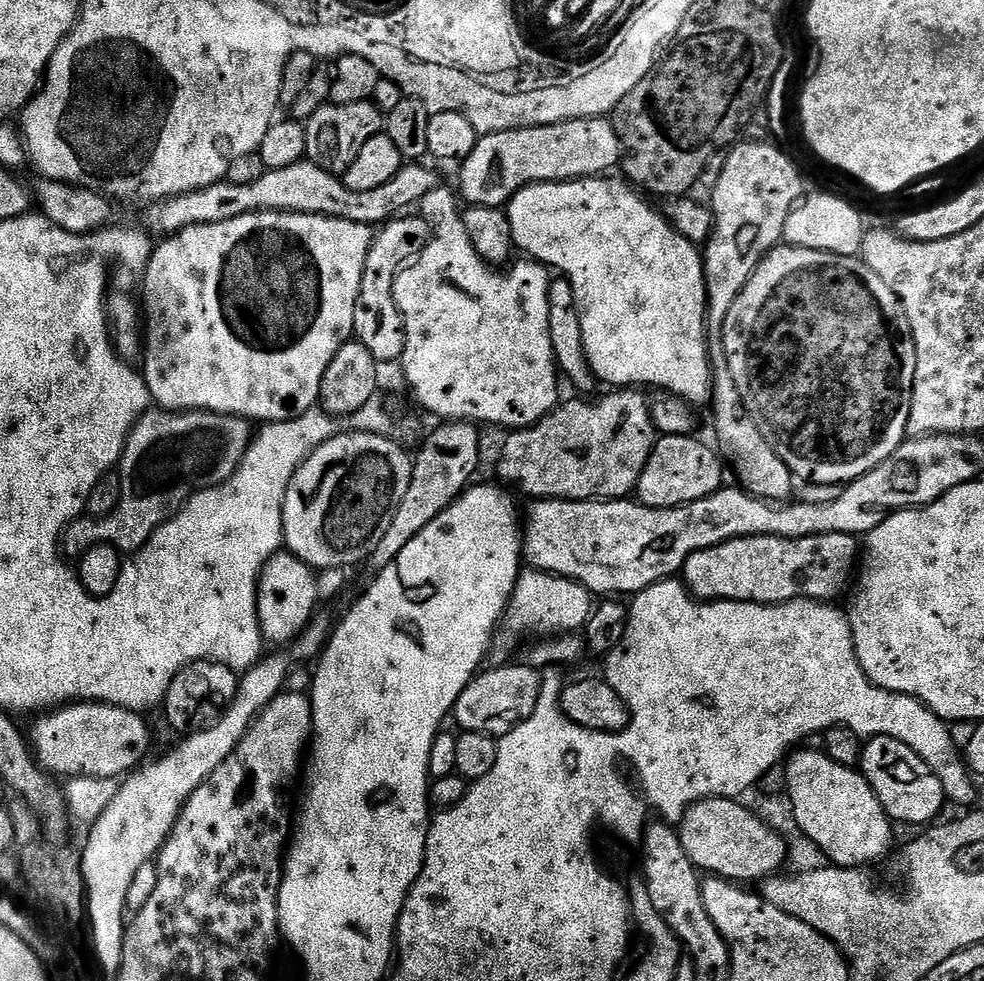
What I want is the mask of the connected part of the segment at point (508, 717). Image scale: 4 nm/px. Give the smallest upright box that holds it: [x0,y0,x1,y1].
[454,662,540,737]

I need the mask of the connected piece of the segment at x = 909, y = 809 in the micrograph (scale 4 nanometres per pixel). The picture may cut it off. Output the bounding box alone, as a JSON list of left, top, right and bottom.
[862,736,946,826]

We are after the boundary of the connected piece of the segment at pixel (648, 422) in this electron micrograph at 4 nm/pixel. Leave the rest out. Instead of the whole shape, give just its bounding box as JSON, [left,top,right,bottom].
[496,391,658,500]

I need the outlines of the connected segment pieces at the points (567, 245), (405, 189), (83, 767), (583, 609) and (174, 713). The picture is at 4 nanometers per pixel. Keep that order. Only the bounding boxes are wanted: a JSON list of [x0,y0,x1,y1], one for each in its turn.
[[506,178,714,406],[143,162,438,238],[30,702,152,780],[502,567,593,640],[162,660,240,737]]

